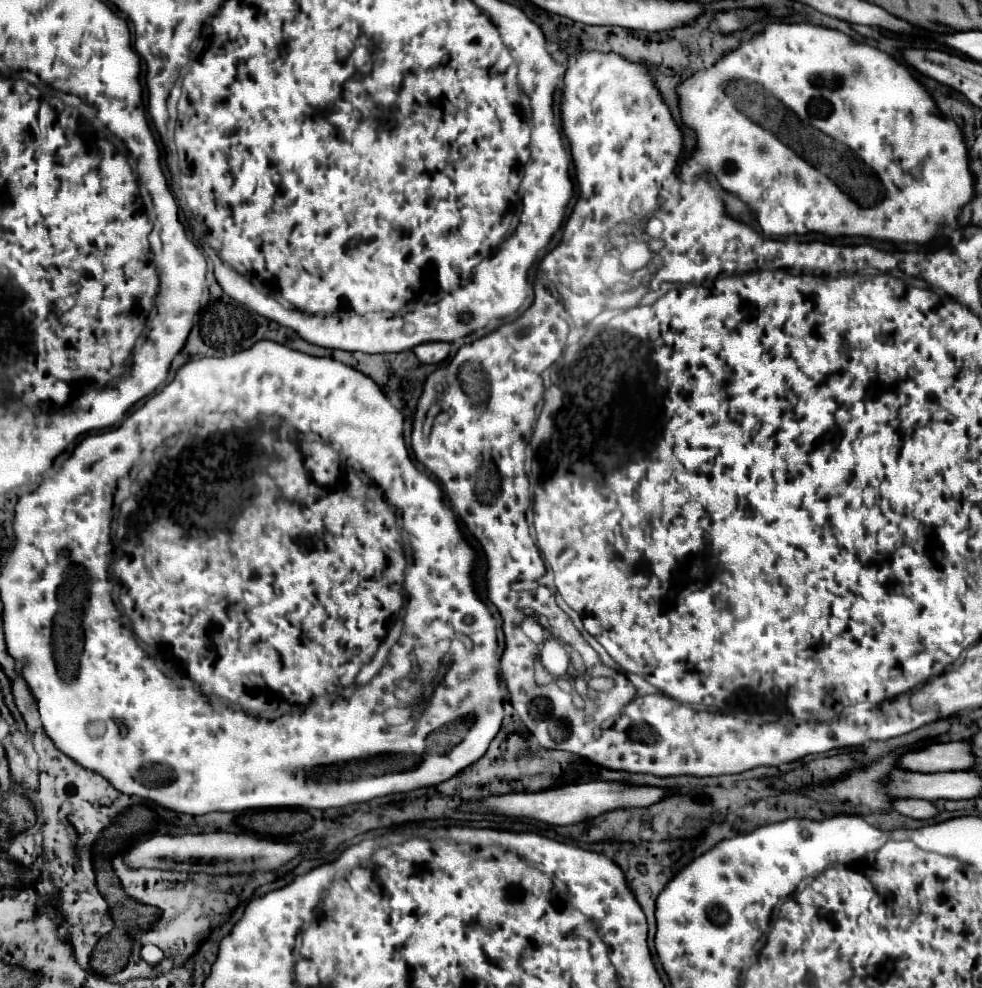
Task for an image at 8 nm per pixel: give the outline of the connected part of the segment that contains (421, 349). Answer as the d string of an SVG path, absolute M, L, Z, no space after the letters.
M425 342L425 344L415 346L413 352L423 364L437 364L447 358L449 342Z

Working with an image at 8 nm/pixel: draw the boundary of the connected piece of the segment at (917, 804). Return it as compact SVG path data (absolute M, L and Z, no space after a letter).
M893 800L891 806L903 816L919 818L919 820L927 820L937 814L937 808L933 806L933 802L925 802L925 800Z

